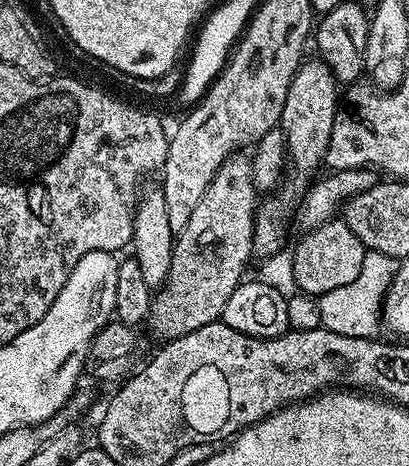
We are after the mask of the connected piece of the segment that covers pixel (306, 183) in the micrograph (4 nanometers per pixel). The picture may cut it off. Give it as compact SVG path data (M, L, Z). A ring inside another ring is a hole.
M320 59L306 60L291 79L279 126L285 133L287 176L272 195L266 196L269 197L266 201L264 198L258 204L257 212L253 214L253 252L258 258L273 257L284 247L285 236L289 233L289 220L294 220L295 210L302 204L302 198L311 185L309 176L324 163L328 153L330 156L339 108L337 88L339 82Z

